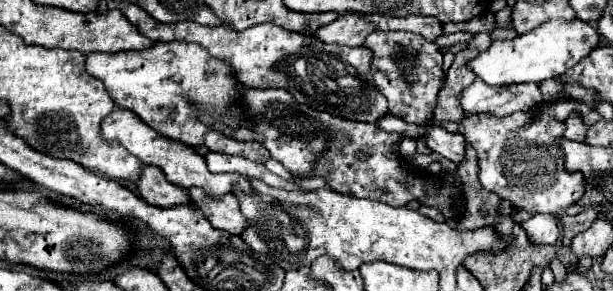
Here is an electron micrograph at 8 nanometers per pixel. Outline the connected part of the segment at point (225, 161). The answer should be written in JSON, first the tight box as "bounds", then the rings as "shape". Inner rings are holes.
{"bounds":[206,151,300,189],"shape":[[[208,151],[206,153],[206,165],[212,173],[240,173],[244,177],[256,177],[262,179],[264,183],[272,185],[272,187],[282,187],[282,189],[300,189],[298,185],[294,185],[292,181],[284,181],[282,177],[270,173],[262,163],[250,161],[246,157],[238,157],[238,155],[222,155],[222,153],[214,153]]]}

